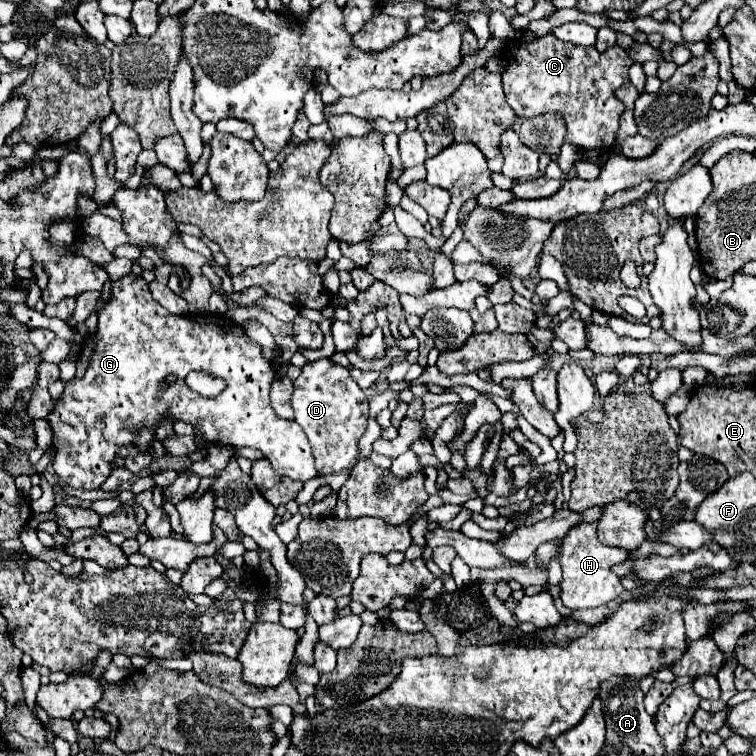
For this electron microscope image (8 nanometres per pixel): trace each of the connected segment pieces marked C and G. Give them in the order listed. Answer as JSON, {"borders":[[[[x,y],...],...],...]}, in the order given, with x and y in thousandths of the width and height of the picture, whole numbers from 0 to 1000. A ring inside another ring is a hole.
{"borders":[[[[730,45],[714,48],[704,58],[675,58],[669,63],[672,87],[664,95],[667,124],[672,138],[685,153],[706,156],[720,151],[738,151],[749,161],[749,188],[767,193],[770,198],[810,198],[820,167],[820,153],[828,146],[825,135],[812,127],[812,119],[823,116],[831,106],[831,93],[836,87],[836,77],[820,61],[810,61],[802,69],[791,69],[786,61],[770,63],[762,58],[749,58]]],[[[177,360],[156,368],[148,378],[148,397],[138,402],[130,415],[130,437],[124,444],[114,447],[103,468],[103,479],[108,479],[106,484],[111,484],[111,489],[106,487],[103,495],[87,508],[82,526],[71,532],[71,542],[61,550],[71,574],[69,616],[82,640],[111,648],[132,646],[151,622],[151,608],[156,603],[177,606],[185,598],[198,598],[198,587],[206,579],[206,563],[212,553],[222,553],[225,558],[243,556],[283,587],[339,593],[373,630],[405,638],[421,627],[415,624],[415,603],[410,603],[410,585],[405,582],[399,566],[394,566],[394,561],[389,558],[368,553],[357,534],[357,513],[368,495],[362,481],[349,474],[347,458],[341,452],[333,452],[320,431],[286,415],[225,415],[204,397],[196,373]],[[278,487],[288,487],[283,495],[296,500],[302,511],[286,526],[267,526],[246,511],[243,500],[251,489],[280,492]],[[225,492],[233,495],[235,503],[220,519],[209,516],[209,508]]]]}

